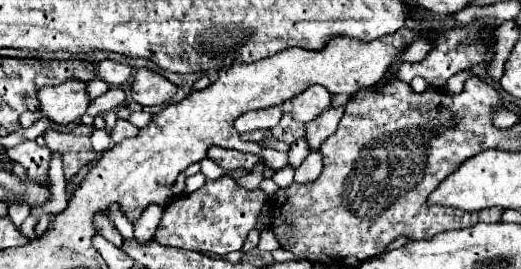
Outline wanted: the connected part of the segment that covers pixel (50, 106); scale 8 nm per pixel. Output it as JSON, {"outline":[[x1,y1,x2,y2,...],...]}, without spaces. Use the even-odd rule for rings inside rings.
{"outline":[[70,79,56,87,42,87,38,99,44,117,62,125,78,121,92,103,86,83,78,79]]}

